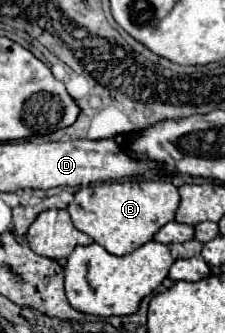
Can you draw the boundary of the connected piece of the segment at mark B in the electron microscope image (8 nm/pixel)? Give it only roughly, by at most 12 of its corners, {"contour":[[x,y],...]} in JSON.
{"contour":[[159,180],[79,188],[77,230],[125,256],[175,220],[179,192]]}

